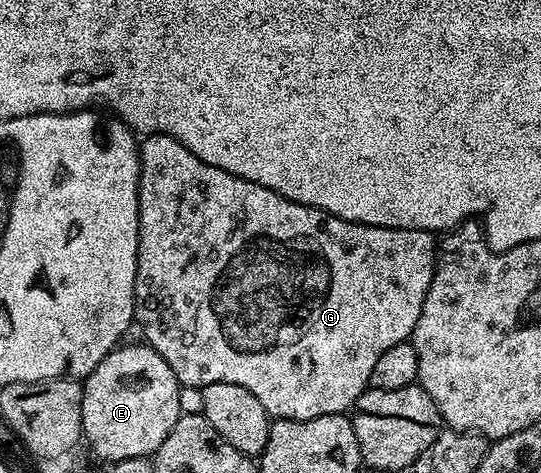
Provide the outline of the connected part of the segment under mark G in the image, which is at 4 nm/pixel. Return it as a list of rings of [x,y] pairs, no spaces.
[[[149,134],[143,141],[144,143],[141,141],[138,146],[140,151],[140,179],[138,180],[140,231],[138,232],[135,317],[135,321],[138,323],[138,330],[140,326],[141,332],[144,333],[143,341],[147,345],[154,347],[162,356],[162,360],[166,360],[166,364],[170,364],[170,368],[174,372],[174,376],[180,381],[181,387],[203,388],[210,384],[218,384],[219,382],[238,384],[242,388],[246,388],[246,392],[258,396],[258,404],[262,404],[262,408],[266,408],[266,412],[273,419],[293,418],[294,420],[310,420],[311,418],[326,416],[327,414],[344,414],[345,412],[351,411],[356,405],[358,396],[369,389],[368,381],[370,380],[370,372],[374,372],[374,364],[378,364],[378,358],[382,356],[382,352],[386,352],[386,348],[394,348],[394,344],[407,342],[412,337],[412,333],[418,324],[418,318],[422,312],[422,304],[426,300],[426,294],[436,271],[436,263],[438,261],[438,249],[436,250],[437,235],[427,230],[399,230],[398,228],[367,226],[366,224],[358,224],[350,220],[342,220],[325,210],[319,210],[313,206],[307,206],[301,202],[290,200],[286,196],[279,194],[277,190],[271,190],[262,184],[254,184],[250,180],[242,180],[222,168],[214,168],[214,164],[206,164],[202,160],[198,160],[198,156],[194,156],[194,152],[190,152],[181,142],[165,134]]]

